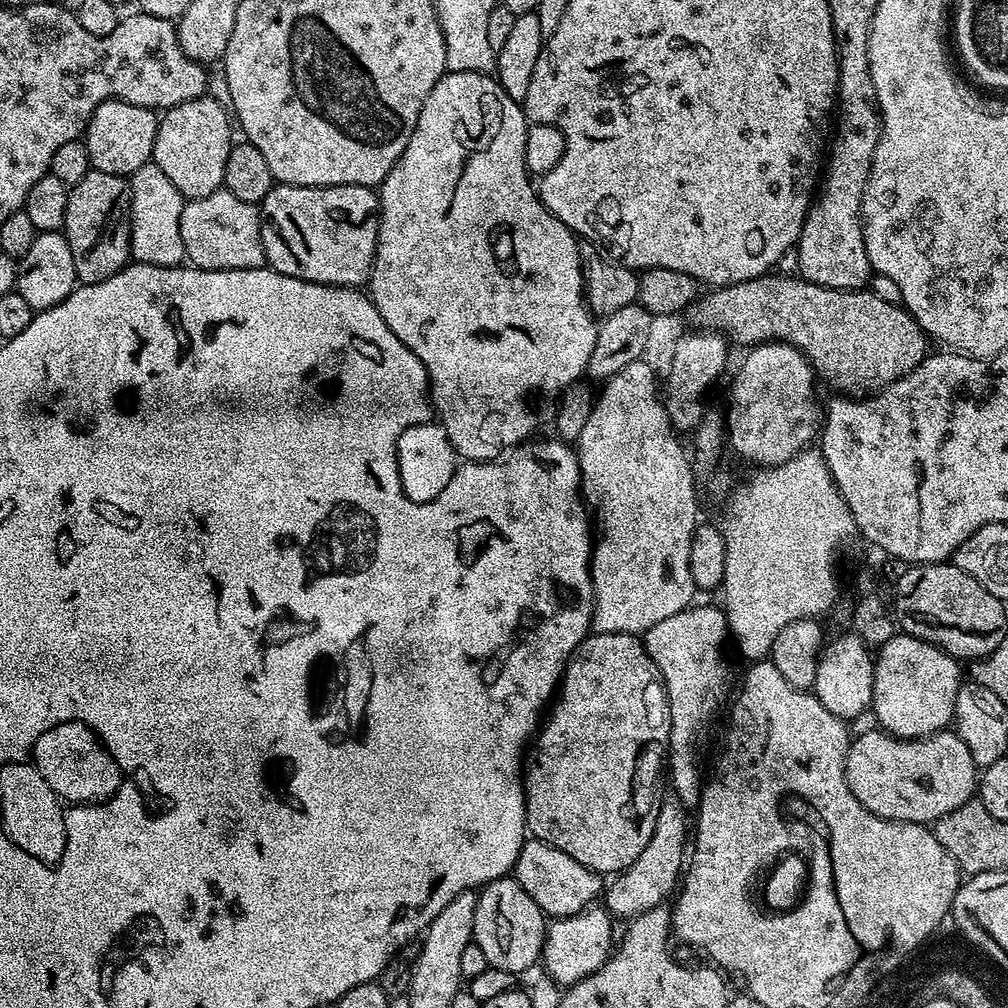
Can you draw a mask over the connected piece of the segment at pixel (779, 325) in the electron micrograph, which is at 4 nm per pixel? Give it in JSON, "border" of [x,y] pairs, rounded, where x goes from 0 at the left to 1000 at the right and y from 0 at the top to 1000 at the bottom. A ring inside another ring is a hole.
{"border":[[[759,272],[741,278],[740,280],[732,280],[731,282],[719,282],[717,284],[707,285],[699,292],[691,293],[690,299],[681,307],[681,314],[687,320],[686,324],[690,327],[697,327],[707,331],[717,331],[727,342],[738,341],[737,343],[749,343],[752,341],[761,341],[763,339],[773,339],[775,341],[783,341],[791,345],[802,356],[802,360],[806,363],[806,368],[814,378],[818,377],[825,385],[830,385],[830,390],[840,391],[845,395],[857,395],[862,391],[868,391],[874,385],[879,385],[886,381],[891,375],[895,375],[899,371],[903,371],[916,359],[918,353],[922,352],[923,342],[922,334],[913,325],[913,320],[906,315],[900,306],[893,302],[884,302],[883,300],[875,300],[875,296],[871,296],[871,292],[867,292],[864,288],[846,288],[844,286],[820,286],[819,284],[812,284],[805,282],[804,279],[795,276],[793,273],[787,274],[766,274],[770,272]]]}

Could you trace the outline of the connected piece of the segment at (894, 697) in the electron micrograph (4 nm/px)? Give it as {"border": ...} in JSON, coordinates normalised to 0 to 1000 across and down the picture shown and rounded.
{"border":[[[891,629],[887,633],[883,633],[883,637],[879,637],[875,642],[868,648],[867,658],[869,664],[867,665],[867,688],[865,689],[865,703],[869,709],[870,719],[876,725],[882,726],[884,730],[892,730],[894,734],[907,734],[910,732],[916,732],[918,730],[925,729],[926,726],[938,725],[945,717],[946,714],[946,696],[948,695],[948,689],[952,684],[954,678],[954,672],[952,672],[952,667],[954,671],[954,663],[949,655],[945,653],[942,649],[938,649],[931,641],[927,641],[923,637],[915,637],[911,633],[906,631],[899,631],[896,629]]]}

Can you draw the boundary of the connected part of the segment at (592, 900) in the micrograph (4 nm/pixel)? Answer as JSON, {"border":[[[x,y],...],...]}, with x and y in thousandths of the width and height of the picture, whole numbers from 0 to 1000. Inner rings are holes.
{"border":[[[531,831],[521,832],[512,852],[510,871],[518,883],[522,883],[522,887],[534,895],[544,911],[568,909],[578,905],[579,902],[588,900],[597,889],[596,866],[577,859],[577,855],[569,855],[565,847],[558,847],[558,843]]]}

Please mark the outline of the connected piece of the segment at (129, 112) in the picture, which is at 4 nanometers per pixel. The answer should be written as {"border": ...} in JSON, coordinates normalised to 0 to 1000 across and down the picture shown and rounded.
{"border":[[[114,97],[98,103],[89,117],[87,130],[81,136],[91,167],[96,171],[129,177],[151,158],[156,122],[156,112],[149,107],[133,105]]]}

